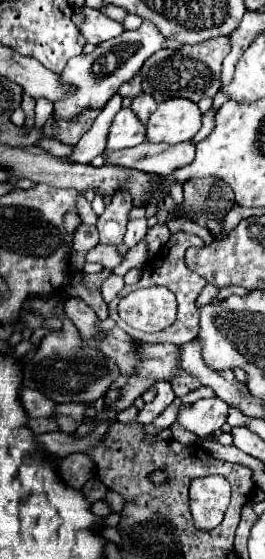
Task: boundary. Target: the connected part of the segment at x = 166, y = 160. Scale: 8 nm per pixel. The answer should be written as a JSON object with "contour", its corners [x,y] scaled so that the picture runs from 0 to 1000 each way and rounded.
{"contour":[[[728,252],[623,259],[623,256],[532,256],[494,267],[457,270],[396,270],[389,274],[404,292],[457,295],[479,302],[517,302],[562,313],[638,313],[653,302],[713,295],[736,281]]]}

